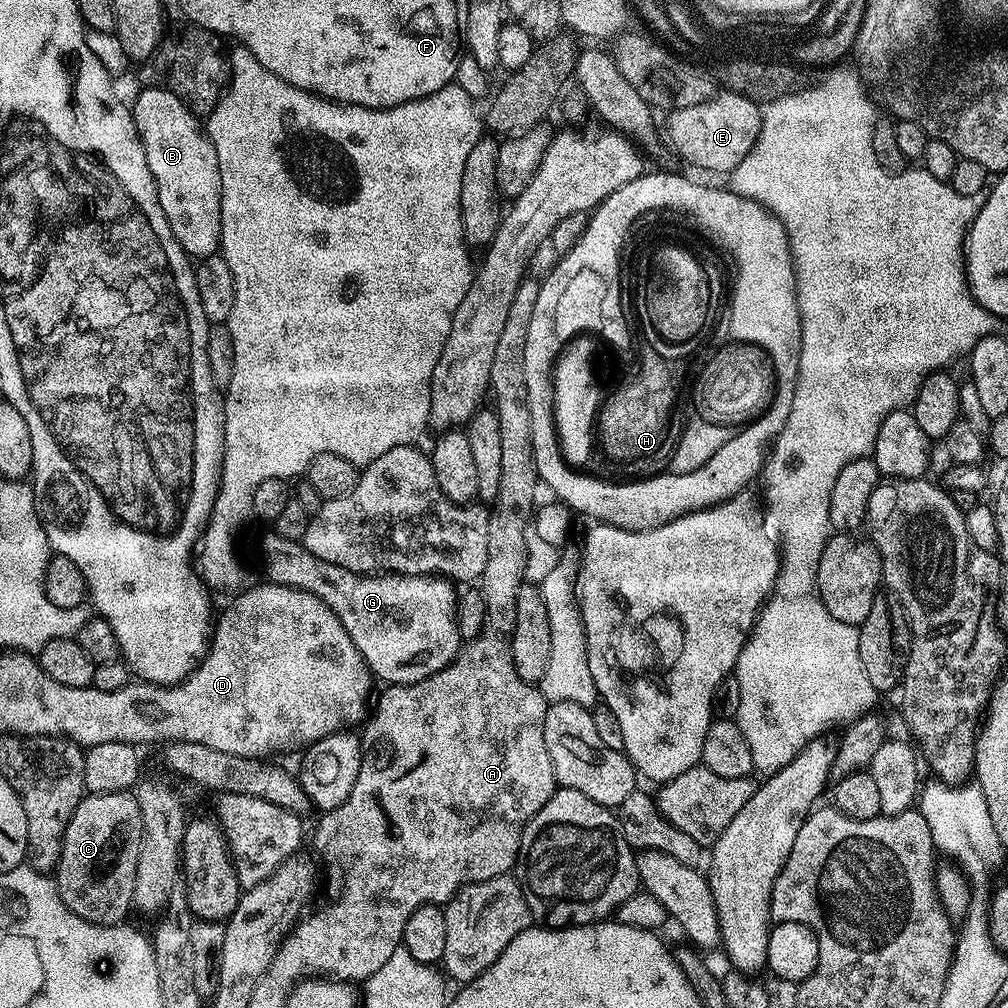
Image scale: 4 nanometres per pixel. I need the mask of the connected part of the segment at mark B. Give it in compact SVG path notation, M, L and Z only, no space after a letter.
M144 86L139 90L141 92L137 94L136 101L131 101L130 107L136 123L136 132L140 135L140 141L146 150L146 166L150 166L150 174L154 174L162 214L166 214L166 222L170 222L170 230L174 238L189 257L215 256L220 252L222 214L220 213L220 171L218 154L214 154L214 142L210 142L201 117L195 116L177 96L170 94L164 88Z

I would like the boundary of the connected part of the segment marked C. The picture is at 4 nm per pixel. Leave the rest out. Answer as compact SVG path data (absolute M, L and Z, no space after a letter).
M111 792L85 795L66 826L54 879L62 902L92 924L119 924L133 907L134 878L142 842L142 814L135 795Z

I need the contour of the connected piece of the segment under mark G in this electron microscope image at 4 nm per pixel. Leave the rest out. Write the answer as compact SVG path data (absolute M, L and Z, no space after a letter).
M269 534L261 542L264 551L264 572L273 584L288 584L292 588L301 588L304 592L313 592L331 606L336 616L350 634L354 646L367 662L368 669L377 681L385 680L385 685L413 684L419 680L438 674L447 664L451 664L460 653L462 637L460 627L456 624L456 607L458 592L455 592L453 581L439 575L401 576L399 574L361 574L351 572L342 566L322 562L314 558L299 540L282 538Z

